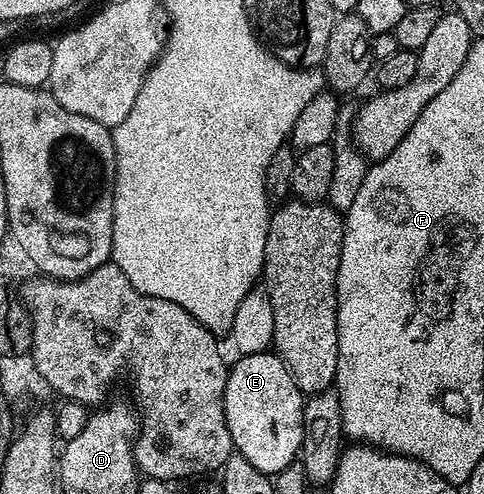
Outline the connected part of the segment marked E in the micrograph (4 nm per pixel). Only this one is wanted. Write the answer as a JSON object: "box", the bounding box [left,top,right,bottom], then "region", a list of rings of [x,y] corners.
{"box":[223,351,305,473],"region":[[[262,351],[261,353],[253,353],[252,355],[239,355],[236,360],[235,364],[233,362],[230,364],[227,373],[227,384],[225,385],[225,397],[223,398],[225,401],[225,417],[227,418],[227,424],[229,425],[229,433],[231,434],[231,442],[234,450],[238,452],[238,454],[246,457],[254,467],[261,469],[262,471],[274,473],[281,469],[285,469],[285,465],[296,462],[299,446],[303,440],[303,405],[305,396],[302,391],[297,389],[293,377],[289,373],[289,369],[281,365],[281,360],[278,355]]]}

